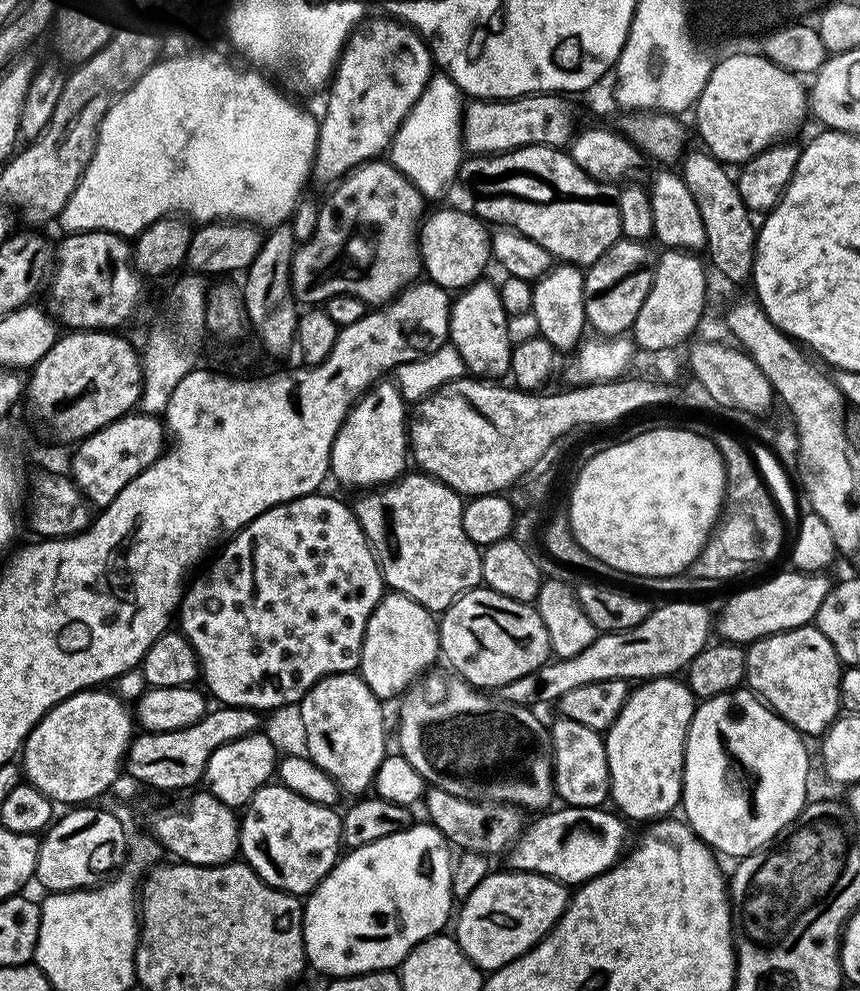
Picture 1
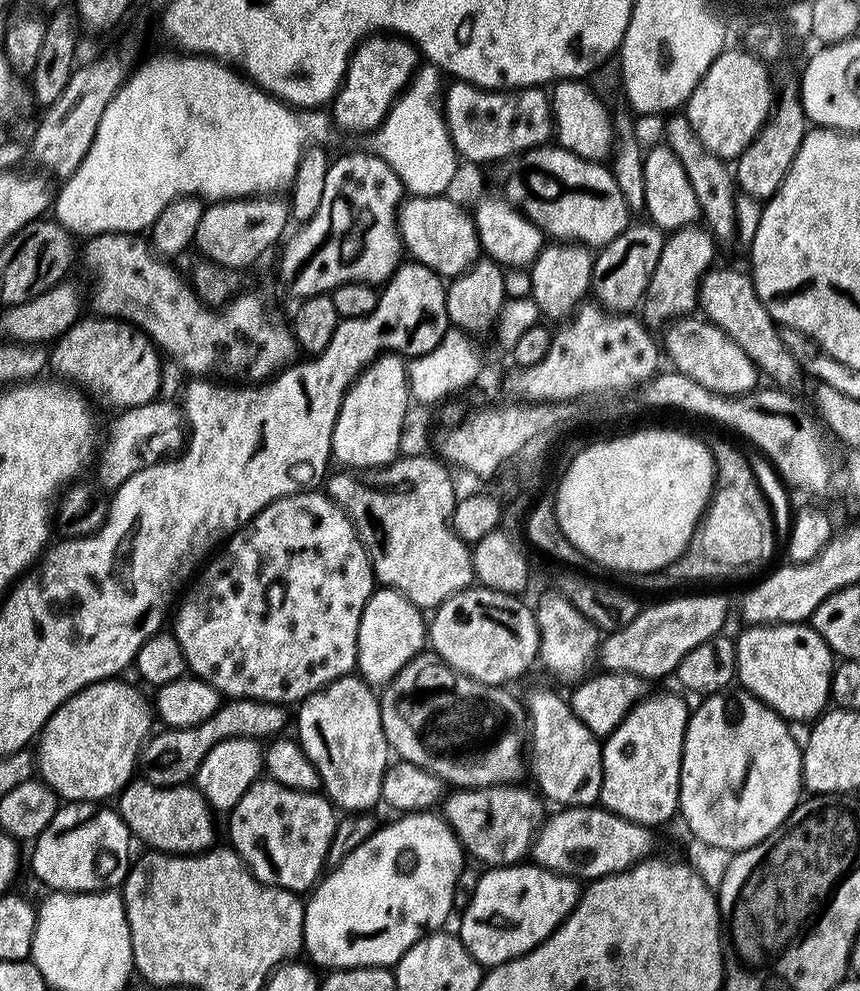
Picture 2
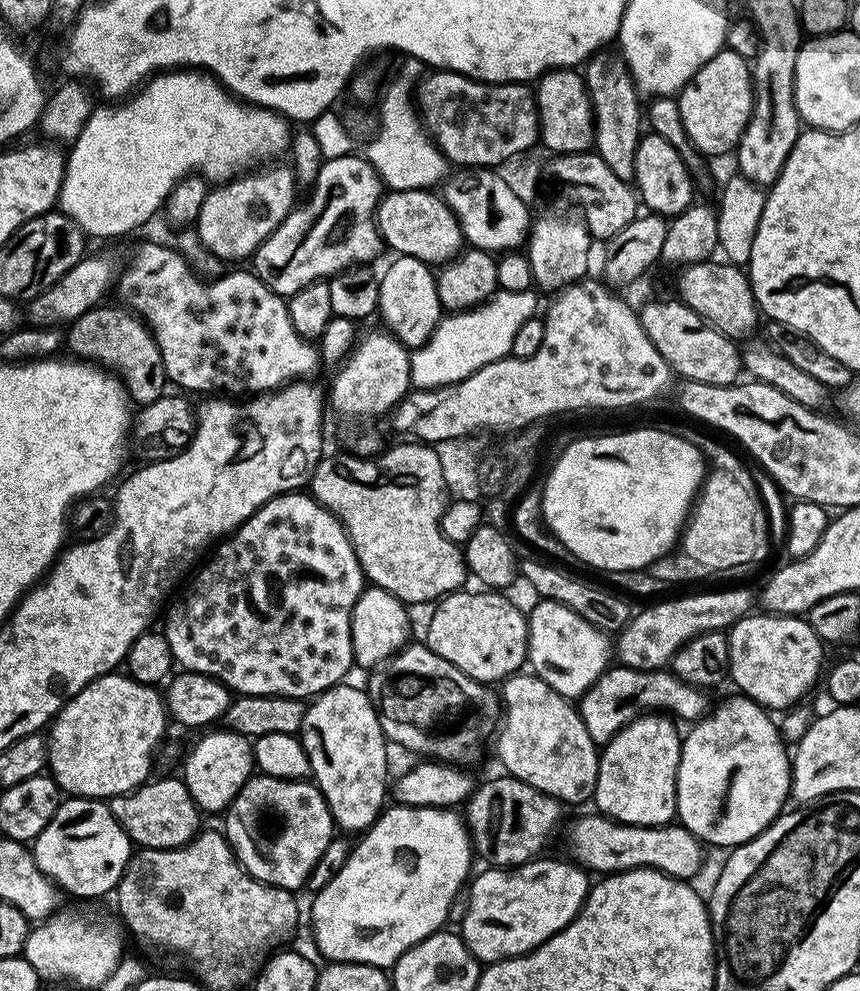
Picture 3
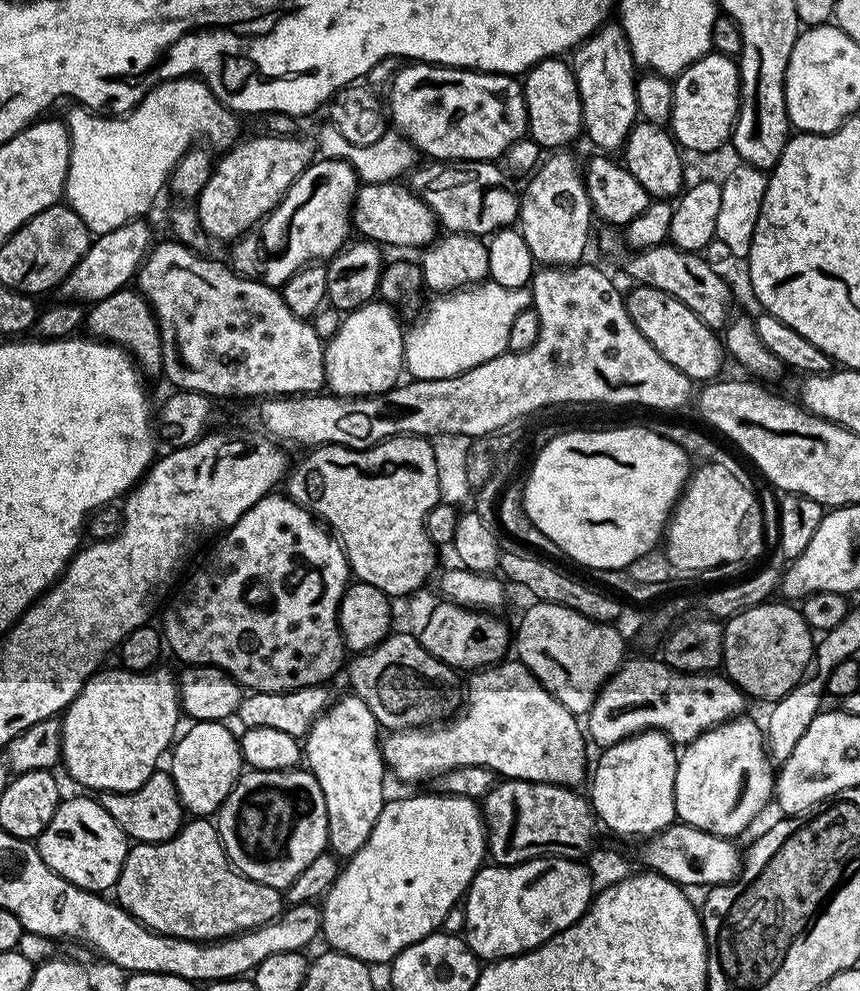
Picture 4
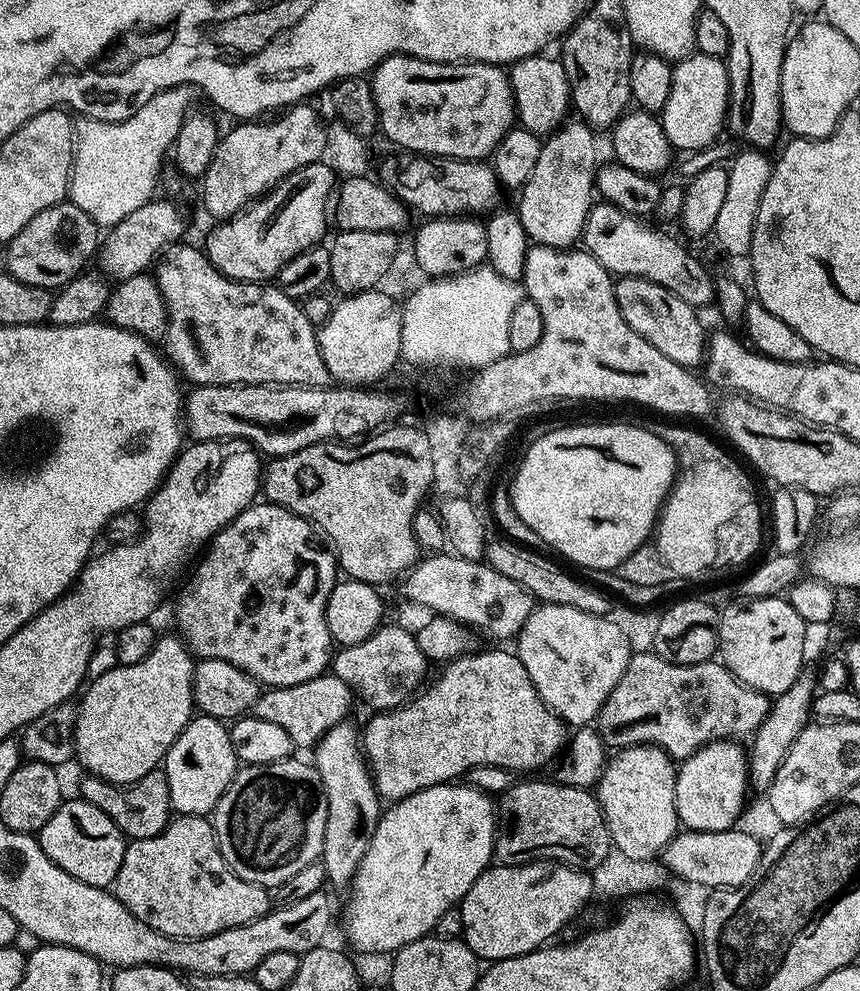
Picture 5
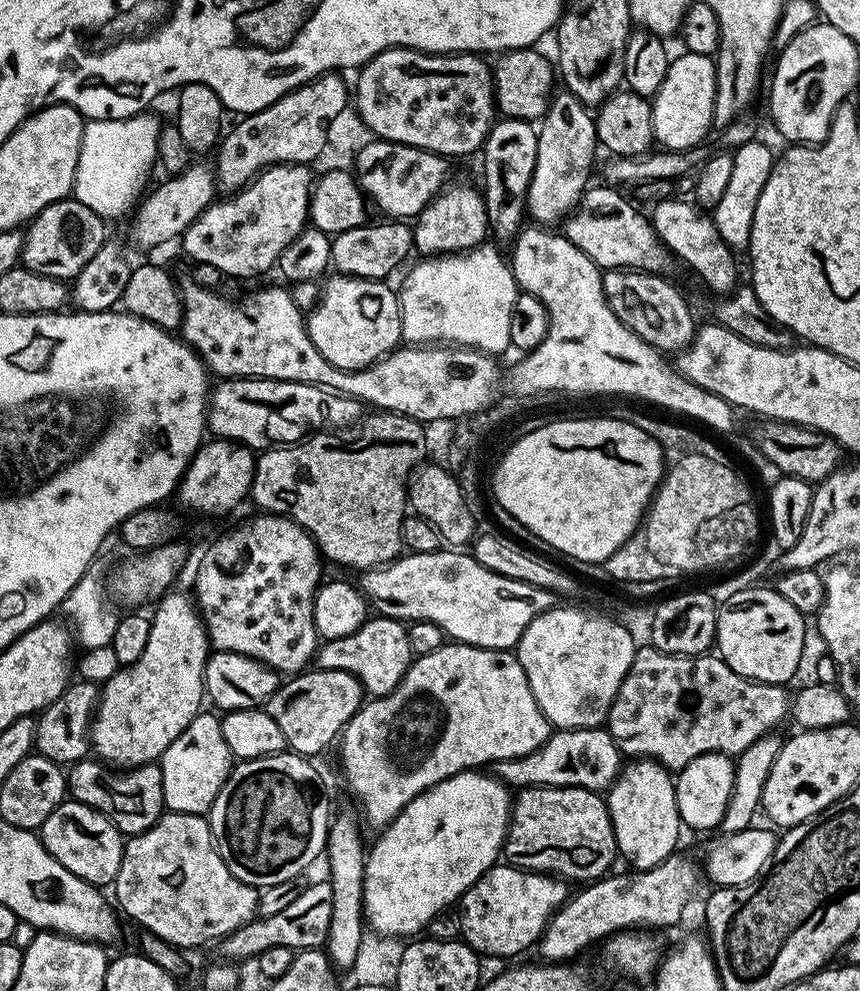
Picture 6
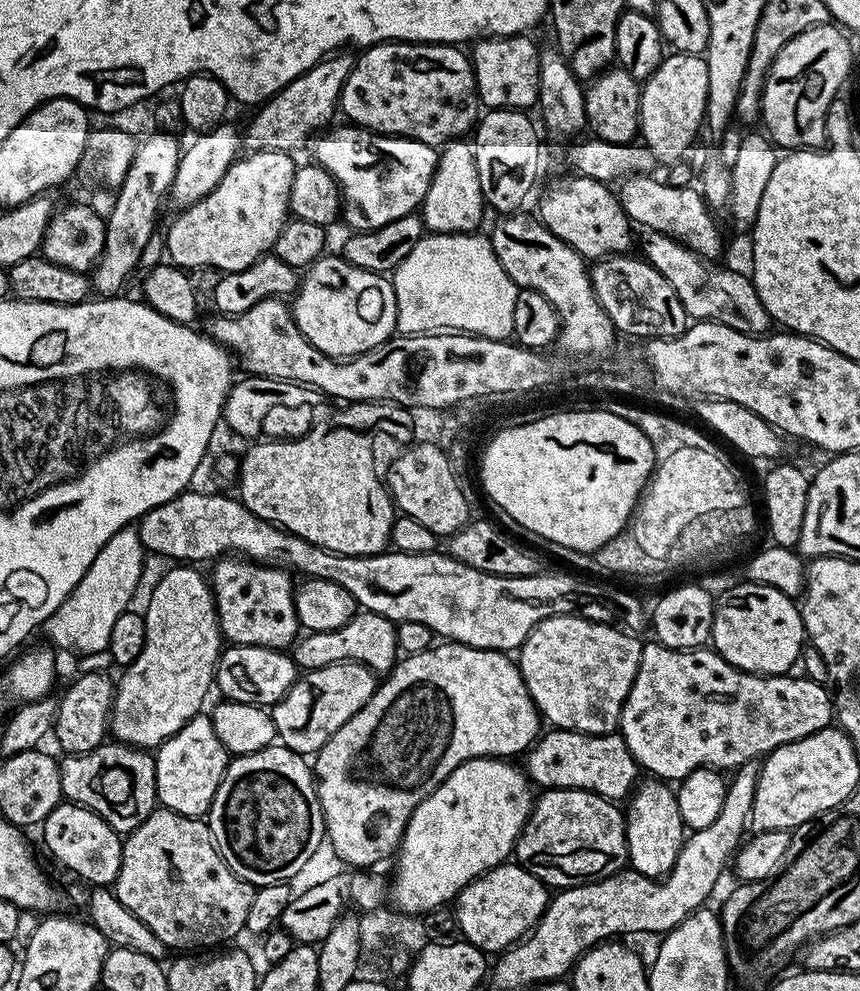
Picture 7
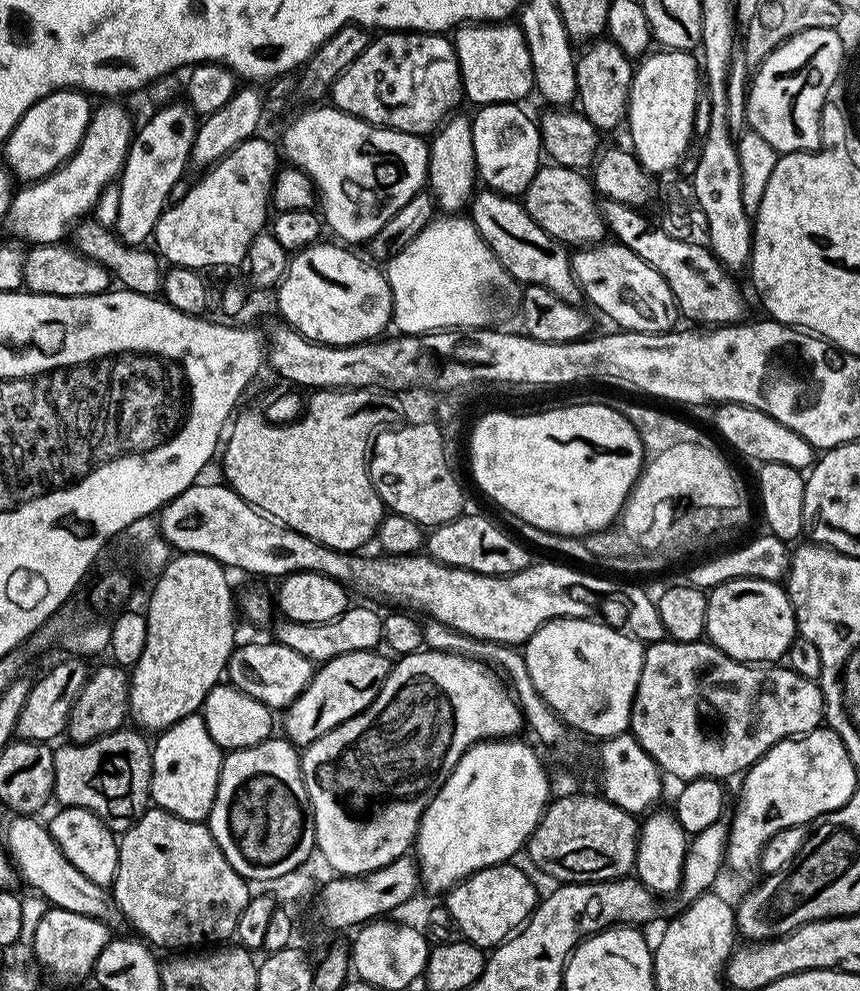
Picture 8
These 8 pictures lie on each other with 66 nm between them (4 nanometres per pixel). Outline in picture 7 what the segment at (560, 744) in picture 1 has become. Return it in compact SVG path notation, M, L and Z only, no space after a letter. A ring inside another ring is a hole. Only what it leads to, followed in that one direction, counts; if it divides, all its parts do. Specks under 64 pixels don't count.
M440 642L431 648L427 648L425 652L419 652L413 656L405 655L385 680L388 681L385 684L383 681L377 687L376 693L370 698L370 702L366 702L366 706L362 706L362 710L358 710L358 714L354 714L354 718L350 718L350 722L346 722L346 726L338 729L314 756L316 793L324 811L326 839L333 844L334 850L340 855L343 863L348 866L353 864L351 867L356 870L371 869L376 866L379 860L386 859L388 855L389 859L399 849L400 840L404 837L410 814L414 814L414 810L418 805L443 780L450 774L454 774L454 770L458 770L458 766L462 766L467 760L477 760L483 756L516 758L512 756L518 755L517 757L519 757L521 754L527 753L542 732L542 727L540 728L542 717L538 709L536 709L536 703L530 698L528 687L520 673L519 663L509 653L498 652L495 648L471 648L465 644L455 642Z

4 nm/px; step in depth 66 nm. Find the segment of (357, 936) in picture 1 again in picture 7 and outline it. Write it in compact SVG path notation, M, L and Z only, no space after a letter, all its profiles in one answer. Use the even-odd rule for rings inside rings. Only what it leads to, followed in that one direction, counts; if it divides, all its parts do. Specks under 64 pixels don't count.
M491 756L467 760L418 805L414 814L410 814L404 837L394 856L396 881L393 879L390 884L390 896L396 899L394 904L399 911L419 917L435 908L443 908L455 901L469 882L505 863L513 855L516 840L532 812L534 788L527 775L512 764L515 763Z

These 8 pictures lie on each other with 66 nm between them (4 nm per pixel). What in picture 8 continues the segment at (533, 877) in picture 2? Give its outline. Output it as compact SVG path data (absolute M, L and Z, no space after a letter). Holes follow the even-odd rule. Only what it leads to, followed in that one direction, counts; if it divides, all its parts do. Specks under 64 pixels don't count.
M513 862L495 864L489 868L478 870L472 876L467 876L460 883L449 888L446 893L446 907L456 923L457 933L470 944L477 944L479 948L491 950L497 944L503 944L509 936L528 923L528 917L536 909L538 895L534 882L530 880L526 873L518 868Z

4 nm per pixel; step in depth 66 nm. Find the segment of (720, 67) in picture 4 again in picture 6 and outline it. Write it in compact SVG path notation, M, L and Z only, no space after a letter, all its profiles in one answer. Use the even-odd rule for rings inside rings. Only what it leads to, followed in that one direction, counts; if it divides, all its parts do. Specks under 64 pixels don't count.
M685 51L671 61L666 82L651 97L655 143L661 149L685 151L705 143L708 131L714 128L714 98L716 97L716 61L711 56Z

